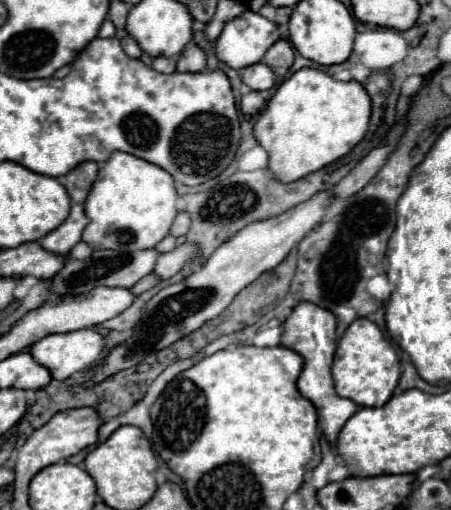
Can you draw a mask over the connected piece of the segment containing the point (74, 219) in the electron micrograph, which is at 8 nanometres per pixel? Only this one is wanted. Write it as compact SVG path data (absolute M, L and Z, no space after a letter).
M72 204L70 216L56 230L46 234L40 240L40 246L52 254L68 256L70 250L80 242L80 236L82 236L82 230L86 224L88 224L88 218L84 214L82 204Z

